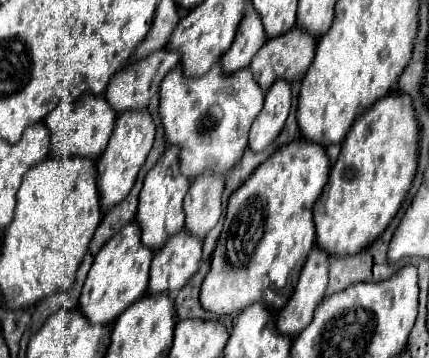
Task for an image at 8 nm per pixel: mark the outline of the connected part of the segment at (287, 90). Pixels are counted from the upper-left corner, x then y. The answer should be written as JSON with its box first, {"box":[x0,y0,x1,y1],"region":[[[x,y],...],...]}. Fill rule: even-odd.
{"box":[249,79,291,151],"region":[[[277,79],[265,95],[263,111],[251,125],[249,133],[251,151],[263,151],[269,143],[275,141],[275,137],[285,125],[289,109],[291,109],[291,87],[285,79]]]}

